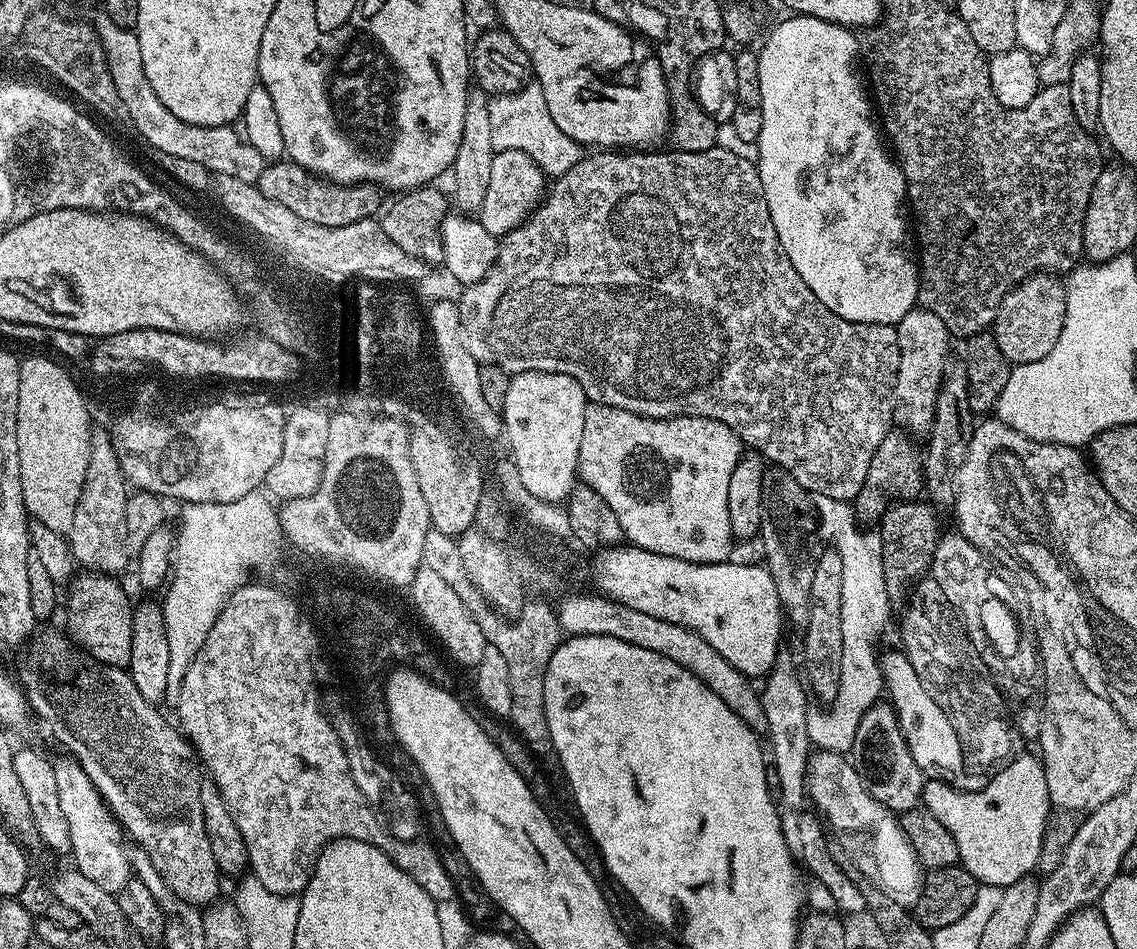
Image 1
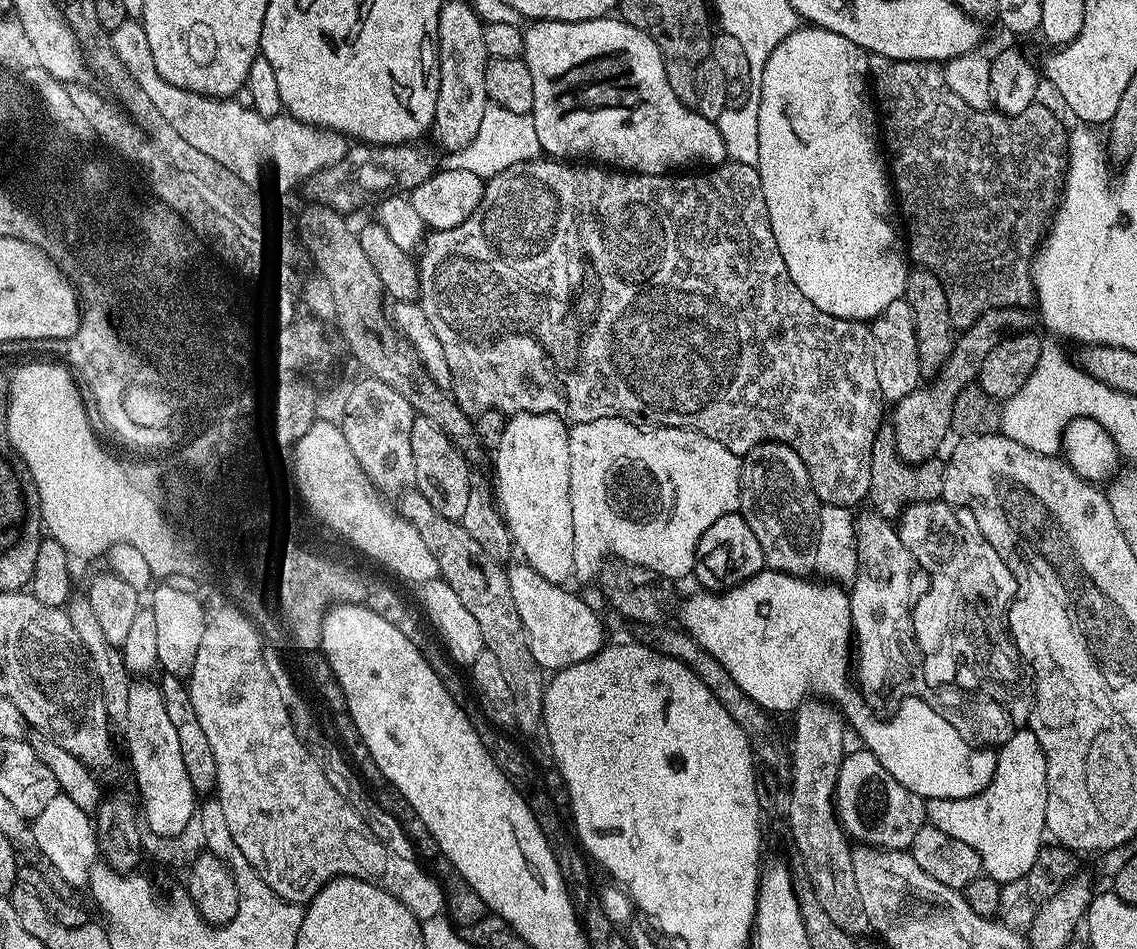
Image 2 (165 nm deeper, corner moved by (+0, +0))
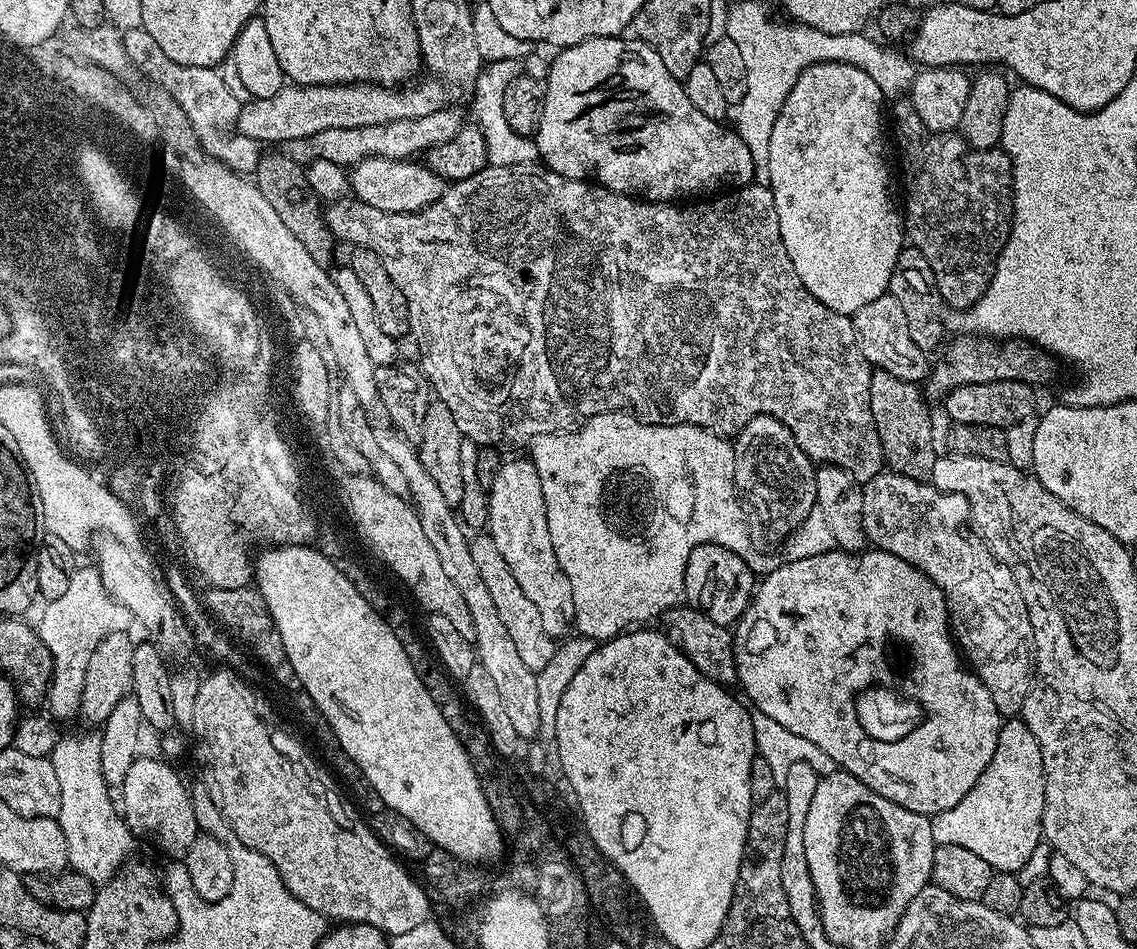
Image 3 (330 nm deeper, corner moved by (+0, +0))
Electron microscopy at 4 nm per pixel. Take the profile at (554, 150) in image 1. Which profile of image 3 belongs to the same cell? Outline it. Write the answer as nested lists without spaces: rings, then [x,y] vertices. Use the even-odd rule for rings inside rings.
[[[519,59],[492,60],[489,64],[487,61],[471,85],[471,88],[473,87],[472,108],[476,111],[474,123],[482,130],[489,164],[518,166],[519,164],[531,164],[537,159],[535,139],[518,134],[518,130],[510,130],[510,122],[506,122],[506,113],[502,111],[502,94],[506,94],[506,86],[521,74],[522,64]]]

